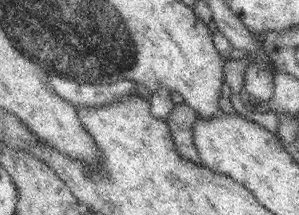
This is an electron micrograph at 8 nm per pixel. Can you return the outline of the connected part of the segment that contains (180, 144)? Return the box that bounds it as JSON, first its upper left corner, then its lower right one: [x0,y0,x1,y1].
[164,103,202,163]

